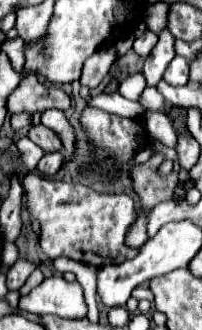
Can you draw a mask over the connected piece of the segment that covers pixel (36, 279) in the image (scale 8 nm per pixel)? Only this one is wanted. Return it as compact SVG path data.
M37 268L37 270L35 270L35 272L31 274L31 276L29 276L29 280L25 282L25 286L23 286L21 290L19 290L19 292L21 292L21 296L25 296L25 294L29 294L29 292L31 292L31 290L33 290L35 286L39 286L39 284L43 282L43 278L45 278L45 276L43 276L43 272L41 272L41 270Z

